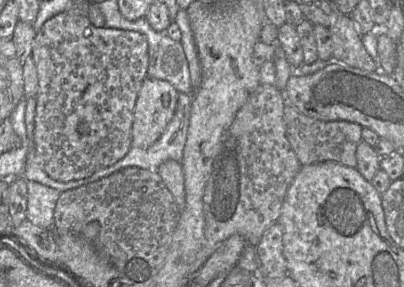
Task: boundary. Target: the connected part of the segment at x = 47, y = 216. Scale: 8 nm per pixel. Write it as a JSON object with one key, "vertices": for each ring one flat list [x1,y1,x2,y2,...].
{"vertices":[[26,180,26,186,26,219,45,229,54,228,54,209,61,192,30,180]]}

